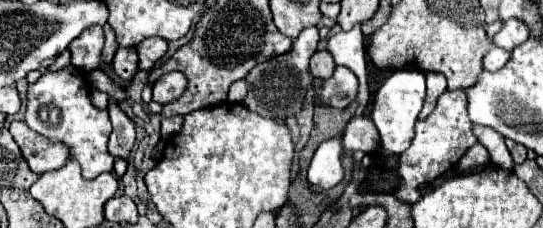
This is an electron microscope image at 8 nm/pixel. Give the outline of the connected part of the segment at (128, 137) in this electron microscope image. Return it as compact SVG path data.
M110 99L108 113L110 113L110 121L114 125L114 131L112 131L110 143L108 143L108 151L112 157L118 157L118 159L124 159L126 163L130 163L130 151L136 140L134 123L126 117L124 111L120 111L120 107L114 99Z

